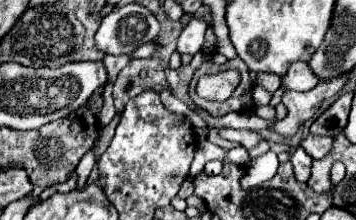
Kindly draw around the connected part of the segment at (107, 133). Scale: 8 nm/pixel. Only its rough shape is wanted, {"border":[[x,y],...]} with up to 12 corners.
{"border":[[115,114],[112,121],[102,128],[98,142],[96,162],[108,148],[114,136],[120,114]]}

